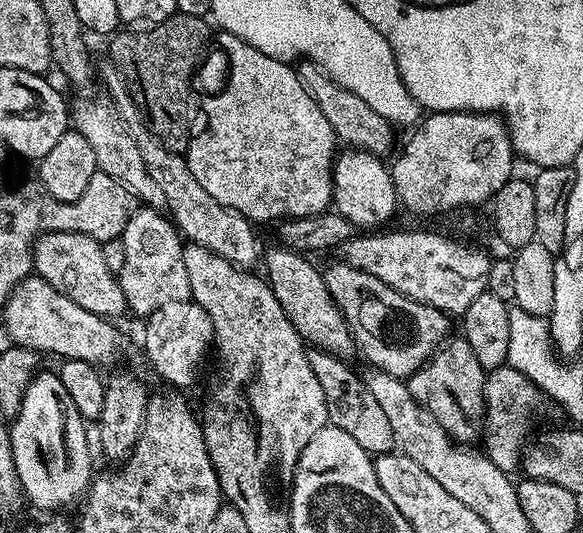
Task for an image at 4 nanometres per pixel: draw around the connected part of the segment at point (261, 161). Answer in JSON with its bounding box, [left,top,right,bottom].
[186,31,338,222]

